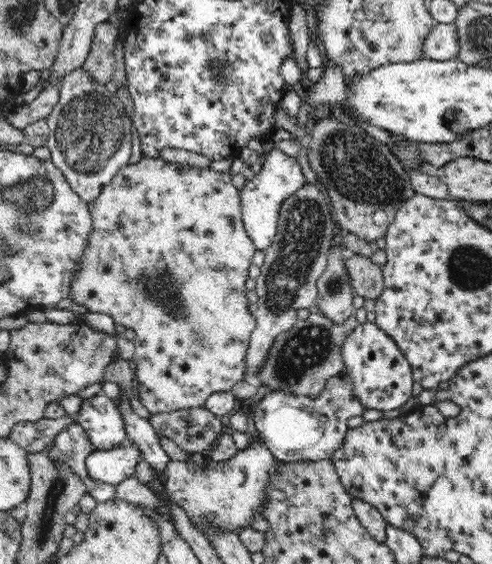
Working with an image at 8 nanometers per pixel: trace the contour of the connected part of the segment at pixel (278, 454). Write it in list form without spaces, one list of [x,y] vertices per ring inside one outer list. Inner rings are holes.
[[[341,372],[325,381],[325,389],[316,396],[286,393],[281,389],[266,393],[252,410],[252,431],[266,444],[276,459],[282,462],[330,460],[345,440],[347,421],[367,410],[355,394],[352,378]]]

